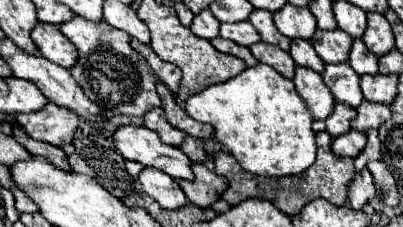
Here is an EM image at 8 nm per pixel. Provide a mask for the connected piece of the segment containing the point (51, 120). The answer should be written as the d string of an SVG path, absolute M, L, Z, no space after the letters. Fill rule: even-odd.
M49 103L35 113L17 113L19 127L33 139L45 141L57 147L73 143L73 135L79 125L79 117L55 103Z

